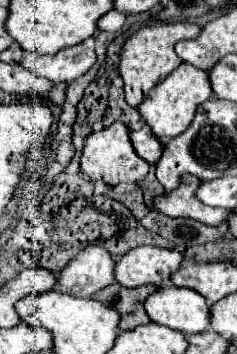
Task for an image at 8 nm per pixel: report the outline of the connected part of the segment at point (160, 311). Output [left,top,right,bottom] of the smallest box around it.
[145,289,209,335]

